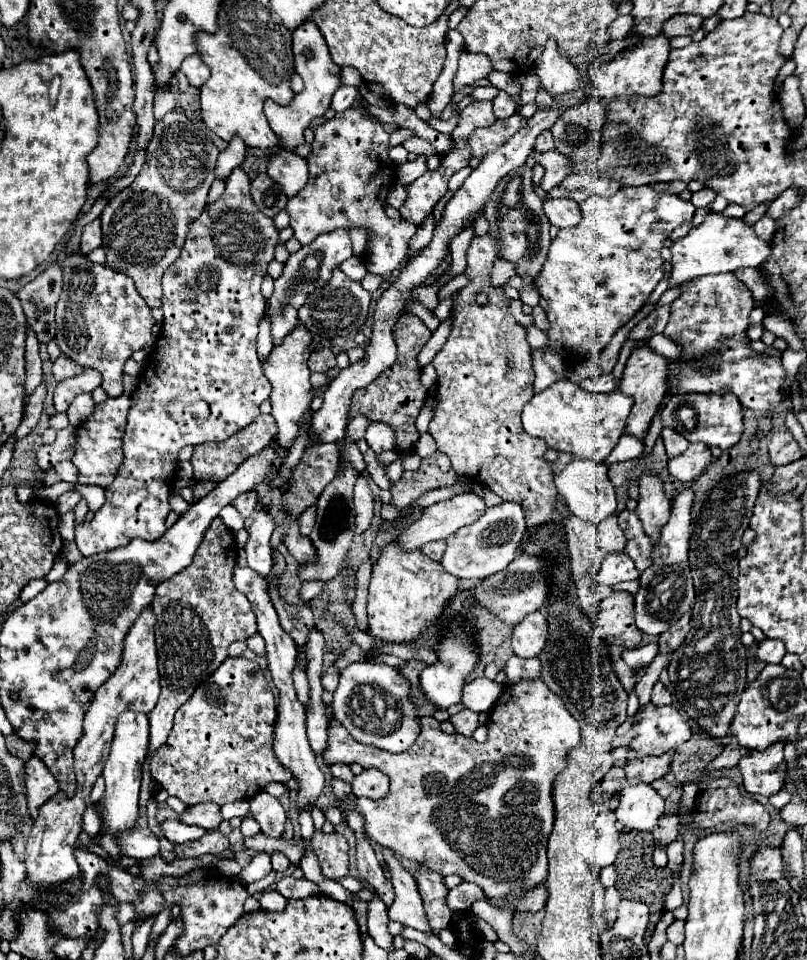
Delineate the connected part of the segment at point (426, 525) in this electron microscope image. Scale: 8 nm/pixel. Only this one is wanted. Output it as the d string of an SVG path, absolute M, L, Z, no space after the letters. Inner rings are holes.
M472 491L462 493L462 495L456 495L456 497L448 499L448 501L440 501L440 503L436 503L436 505L426 507L426 509L422 511L420 519L416 519L410 527L406 527L404 531L398 533L396 541L398 541L398 545L402 547L402 551L422 549L422 545L426 545L426 543L430 543L430 541L446 539L448 535L456 533L460 527L474 523L476 519L482 517L482 511L484 511L484 509L486 509L484 501L482 501L478 495L474 495Z

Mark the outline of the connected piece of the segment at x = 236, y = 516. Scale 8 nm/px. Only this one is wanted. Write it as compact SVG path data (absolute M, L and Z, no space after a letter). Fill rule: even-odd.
M232 505L224 507L224 509L218 513L218 519L222 519L222 523L224 523L230 531L240 531L240 529L244 527L242 515L240 515Z

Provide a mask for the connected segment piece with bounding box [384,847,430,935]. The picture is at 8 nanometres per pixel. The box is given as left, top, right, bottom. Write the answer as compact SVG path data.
M384 847L384 861L390 865L390 881L396 891L396 899L392 907L388 909L390 919L430 935L430 925L428 925L428 919L422 907L422 899L420 899L414 877L400 865L392 849Z

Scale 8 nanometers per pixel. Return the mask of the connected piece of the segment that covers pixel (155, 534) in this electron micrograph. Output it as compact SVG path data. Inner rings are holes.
M236 167L226 181L222 197L208 203L194 225L190 225L182 255L162 277L164 325L156 349L150 353L140 375L142 383L138 383L138 389L132 393L132 407L122 445L124 463L120 465L114 483L106 487L106 503L102 509L92 521L76 527L74 541L84 557L124 547L138 537L146 541L160 539L166 531L166 517L172 511L168 505L168 489L176 479L174 467L180 449L206 441L226 441L260 415L258 407L270 395L270 381L266 381L256 355L258 325L266 311L260 283L268 263L274 259L276 245L278 229L274 227L274 221L254 205L250 197L250 179L242 167Z

